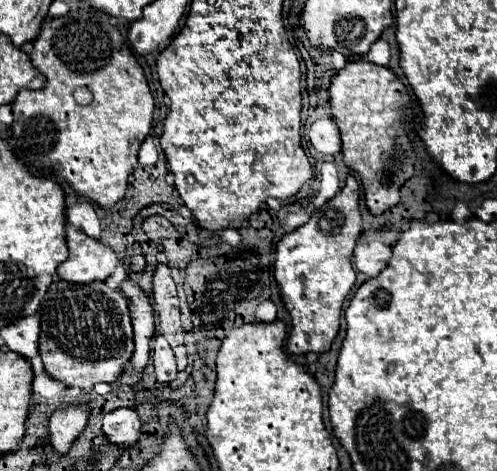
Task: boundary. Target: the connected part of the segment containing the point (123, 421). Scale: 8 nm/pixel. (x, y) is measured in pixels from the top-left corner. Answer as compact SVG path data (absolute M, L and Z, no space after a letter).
M120 407L104 417L104 435L108 437L110 443L118 445L132 445L138 439L140 433L140 417L136 409L132 407Z

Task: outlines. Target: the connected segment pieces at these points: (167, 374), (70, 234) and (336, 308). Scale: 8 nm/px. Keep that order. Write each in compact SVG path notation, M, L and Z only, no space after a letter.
M154 335L152 337L152 361L156 367L156 379L158 383L170 383L178 369L176 369L176 361L174 361L174 353L168 345L168 341L164 339L164 335Z
M66 225L68 259L58 267L58 277L68 283L104 281L118 265L116 253L96 239L90 239L80 229Z
M352 173L346 185L322 209L312 213L308 223L286 233L276 247L274 277L280 285L286 309L292 315L292 331L288 337L288 351L324 353L330 349L340 329L342 305L356 281L352 267L352 253L362 233L362 215L358 209L360 185Z

